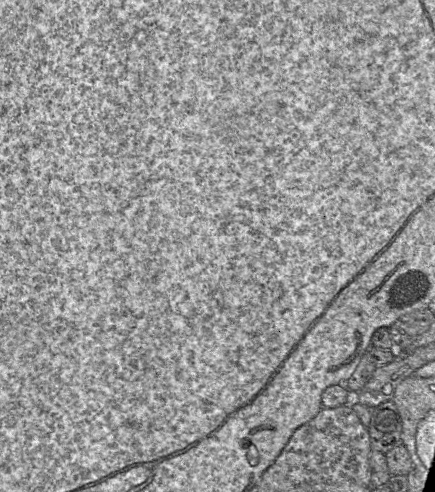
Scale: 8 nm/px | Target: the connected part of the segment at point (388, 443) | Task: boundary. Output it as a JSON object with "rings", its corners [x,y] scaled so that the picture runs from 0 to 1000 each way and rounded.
{"rings":[[[903,811],[860,827],[846,866],[855,915],[890,921],[924,904],[924,850]]]}

